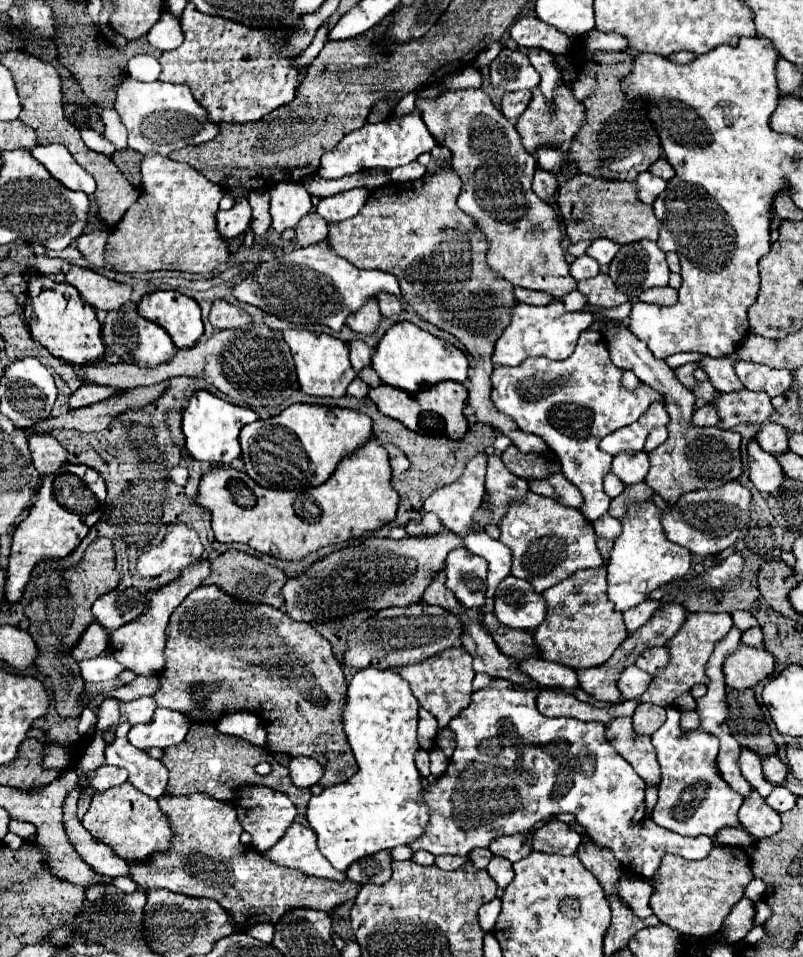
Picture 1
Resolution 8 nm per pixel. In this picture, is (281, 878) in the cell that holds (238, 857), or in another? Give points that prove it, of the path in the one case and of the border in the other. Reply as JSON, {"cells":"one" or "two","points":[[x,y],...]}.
{"cells":"one","points":[[255,878]]}

